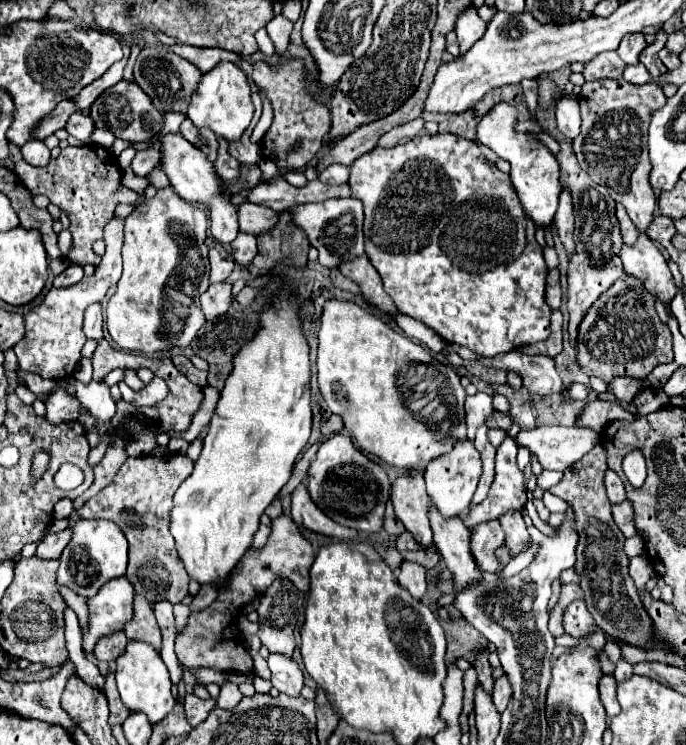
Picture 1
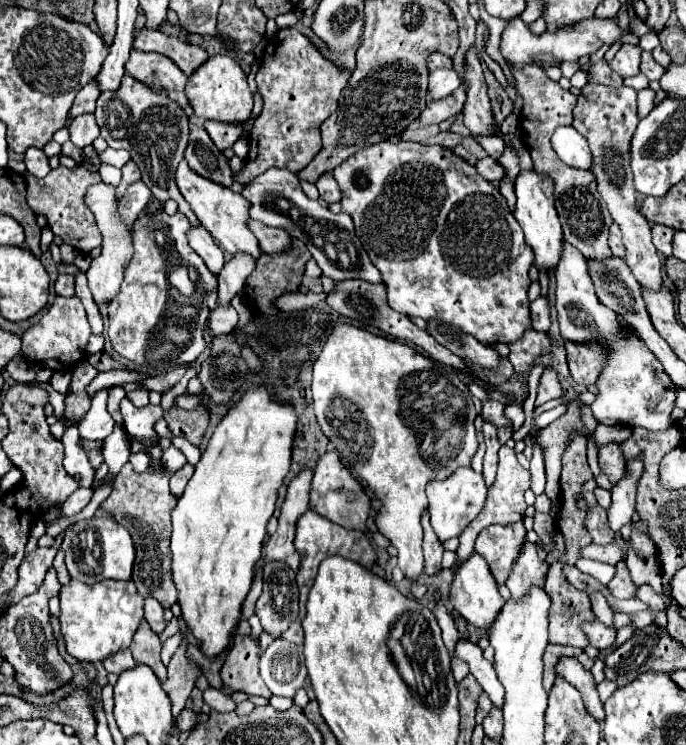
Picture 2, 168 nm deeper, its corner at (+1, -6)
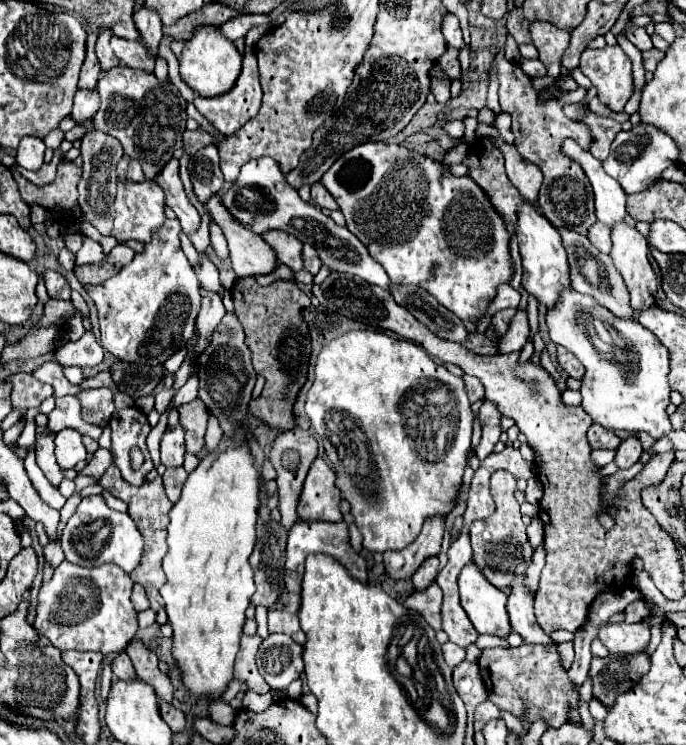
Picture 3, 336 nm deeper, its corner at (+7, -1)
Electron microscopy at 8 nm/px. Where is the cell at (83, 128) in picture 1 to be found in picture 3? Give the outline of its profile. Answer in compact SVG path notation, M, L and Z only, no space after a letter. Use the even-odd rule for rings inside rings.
M77 89L75 93L75 105L73 105L73 119L77 125L81 125L85 119L93 117L97 113L99 99L97 99L97 89Z

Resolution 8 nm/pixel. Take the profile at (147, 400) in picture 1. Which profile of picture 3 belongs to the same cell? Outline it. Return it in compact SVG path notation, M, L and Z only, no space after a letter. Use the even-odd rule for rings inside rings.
M127 407L119 409L111 417L111 453L113 453L113 463L121 471L121 477L133 485L143 485L147 473L153 469L145 439L151 431L151 425L147 423L147 415L139 411L137 407ZM139 447L145 455L145 463L139 471L133 471L129 465L129 449Z

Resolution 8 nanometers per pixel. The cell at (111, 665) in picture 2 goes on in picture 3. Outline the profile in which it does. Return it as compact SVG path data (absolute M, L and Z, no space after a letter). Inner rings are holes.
M119 653L115 659L113 659L113 673L121 679L121 681L131 681L135 679L135 669L133 669L133 663L129 659L127 653Z

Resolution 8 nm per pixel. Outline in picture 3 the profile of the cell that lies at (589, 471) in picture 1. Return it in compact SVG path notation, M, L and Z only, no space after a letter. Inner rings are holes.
M591 425L587 431L587 439L591 449L617 449L621 443L621 439L613 431L601 425Z

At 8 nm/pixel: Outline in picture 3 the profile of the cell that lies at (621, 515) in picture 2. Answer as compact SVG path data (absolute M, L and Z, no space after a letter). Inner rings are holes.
M627 437L619 447L617 447L617 457L615 463L619 465L619 469L627 469L633 463L637 463L637 459L641 457L643 449L641 449L641 441L639 437Z

